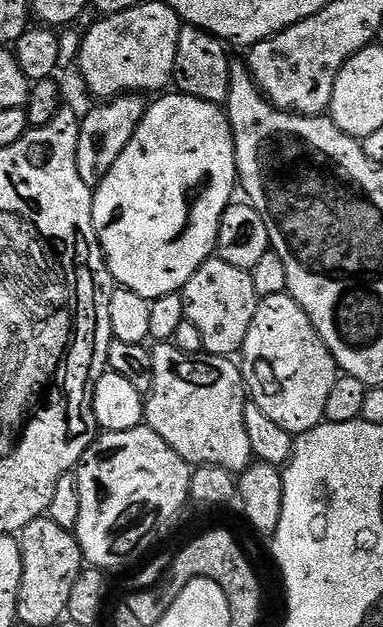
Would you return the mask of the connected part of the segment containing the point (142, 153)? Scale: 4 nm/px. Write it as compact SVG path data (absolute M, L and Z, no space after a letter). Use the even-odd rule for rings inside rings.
M166 92L155 97L158 99L147 105L146 115L136 128L132 140L128 140L124 152L120 152L116 164L112 164L108 176L104 176L104 180L94 190L94 207L92 208L94 231L102 246L106 266L110 270L110 275L114 277L115 283L123 290L131 290L136 292L136 296L144 296L151 300L160 296L179 293L182 287L188 284L190 277L200 268L200 264L204 264L212 257L218 244L220 220L224 216L226 207L235 197L236 187L239 185L236 156L234 155L234 137L230 131L230 119L225 109L219 103L200 100L196 96L188 96L181 92L170 93Z

